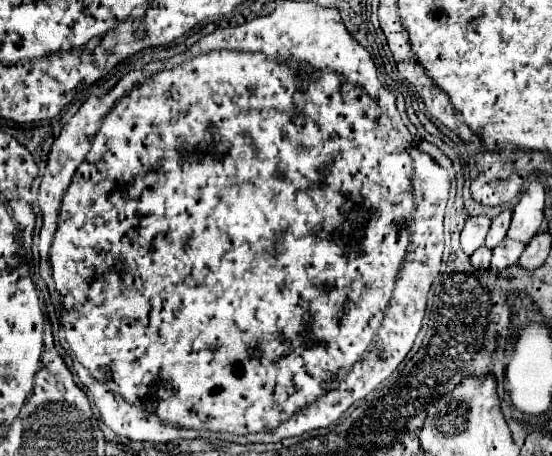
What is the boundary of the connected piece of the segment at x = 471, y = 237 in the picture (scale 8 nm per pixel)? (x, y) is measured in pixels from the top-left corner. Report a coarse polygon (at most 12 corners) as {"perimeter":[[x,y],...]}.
{"perimeter":[[488,217],[466,219],[462,249],[472,255],[490,229]]}

